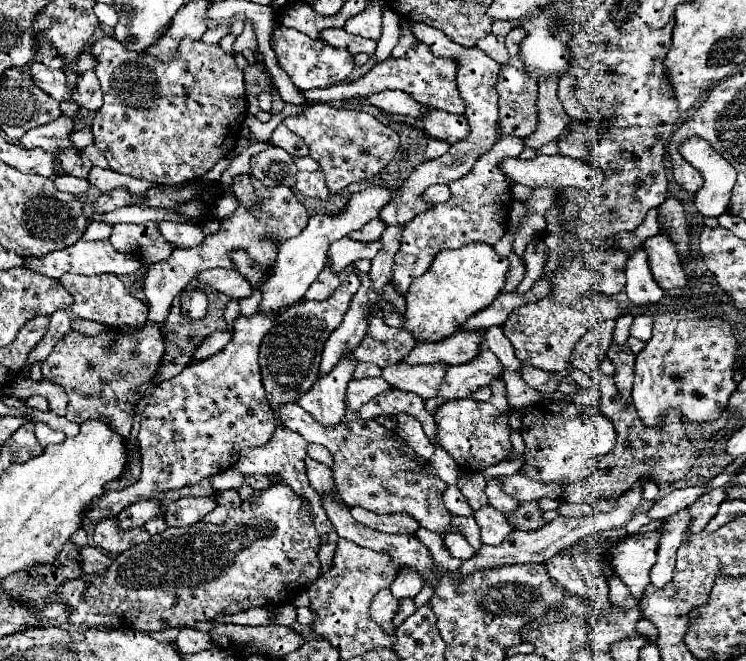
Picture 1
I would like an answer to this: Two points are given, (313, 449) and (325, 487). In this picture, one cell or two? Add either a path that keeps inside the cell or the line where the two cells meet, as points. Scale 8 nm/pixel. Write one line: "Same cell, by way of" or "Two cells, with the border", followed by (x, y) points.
Two cells, with the border (307, 455), (310, 455), (315, 461), (328, 465), (331, 469)

